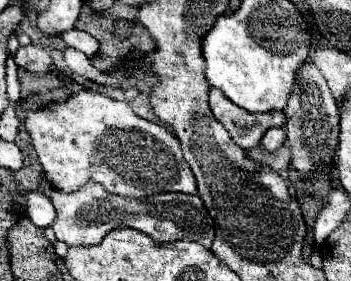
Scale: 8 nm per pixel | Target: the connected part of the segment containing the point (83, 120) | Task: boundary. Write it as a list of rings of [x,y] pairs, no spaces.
[[[80,90],[68,102],[50,104],[44,110],[24,112],[20,106],[16,110],[32,136],[46,178],[60,192],[76,192],[88,180],[96,180],[112,194],[136,198],[156,192],[196,194],[196,180],[182,158],[180,140],[164,126],[136,116],[126,102]]]

